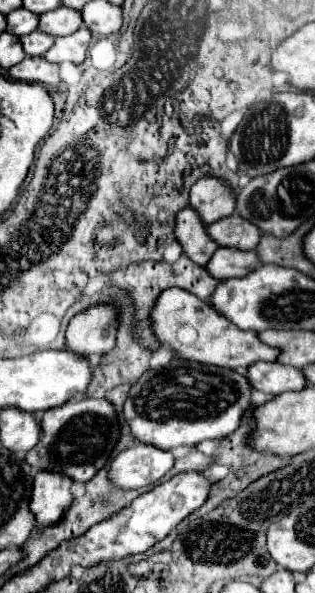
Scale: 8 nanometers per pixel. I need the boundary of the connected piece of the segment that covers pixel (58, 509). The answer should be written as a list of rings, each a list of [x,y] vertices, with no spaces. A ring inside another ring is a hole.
[[[42,470],[34,478],[34,490],[30,500],[30,510],[34,512],[38,524],[56,524],[66,508],[72,504],[70,496],[72,478],[66,478],[62,474],[50,474],[48,470]]]

